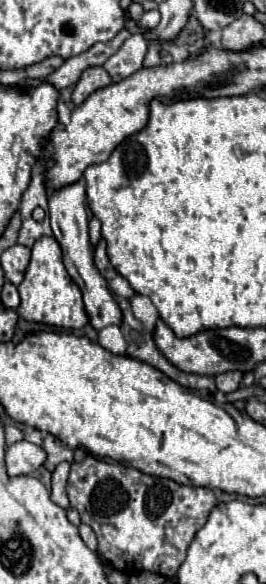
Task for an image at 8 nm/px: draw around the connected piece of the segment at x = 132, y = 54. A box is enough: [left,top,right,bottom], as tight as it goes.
[104,34,148,82]

